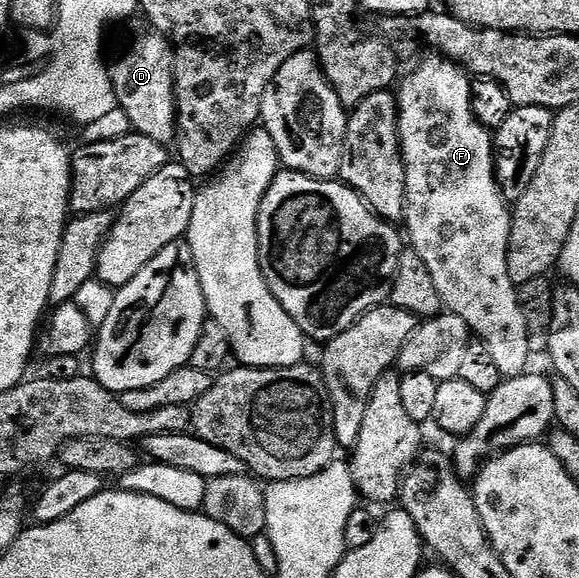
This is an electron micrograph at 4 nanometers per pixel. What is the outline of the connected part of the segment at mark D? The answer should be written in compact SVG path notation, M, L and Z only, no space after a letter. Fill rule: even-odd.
M142 22L139 28L127 30L122 57L112 64L118 106L124 110L124 114L128 114L131 129L148 138L156 138L156 142L167 146L175 143L180 115L174 82L175 55L170 39L150 27L149 23Z

